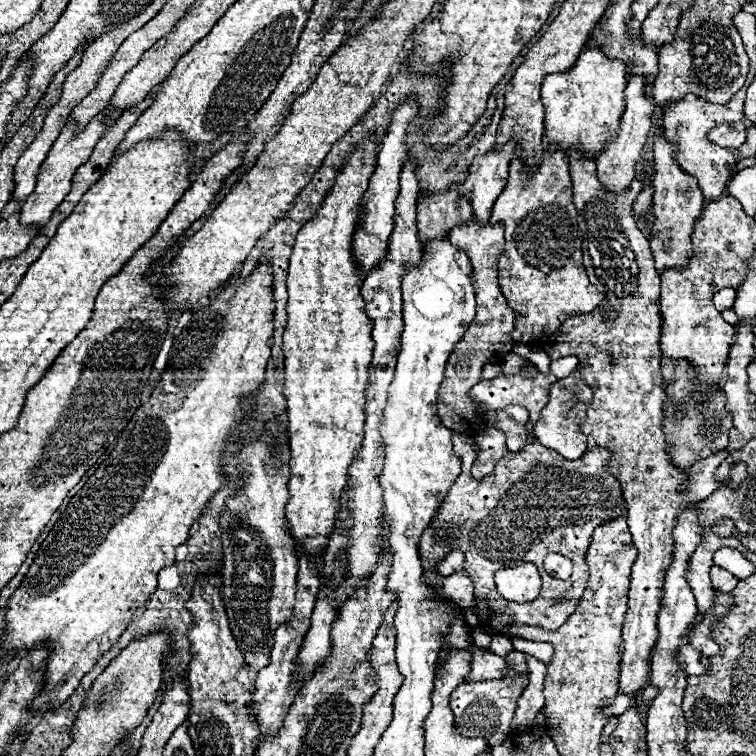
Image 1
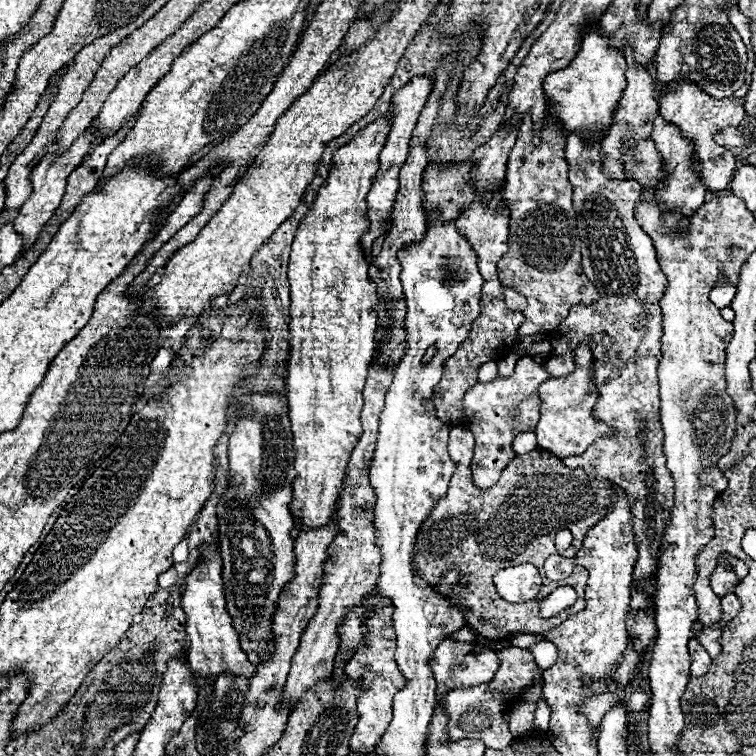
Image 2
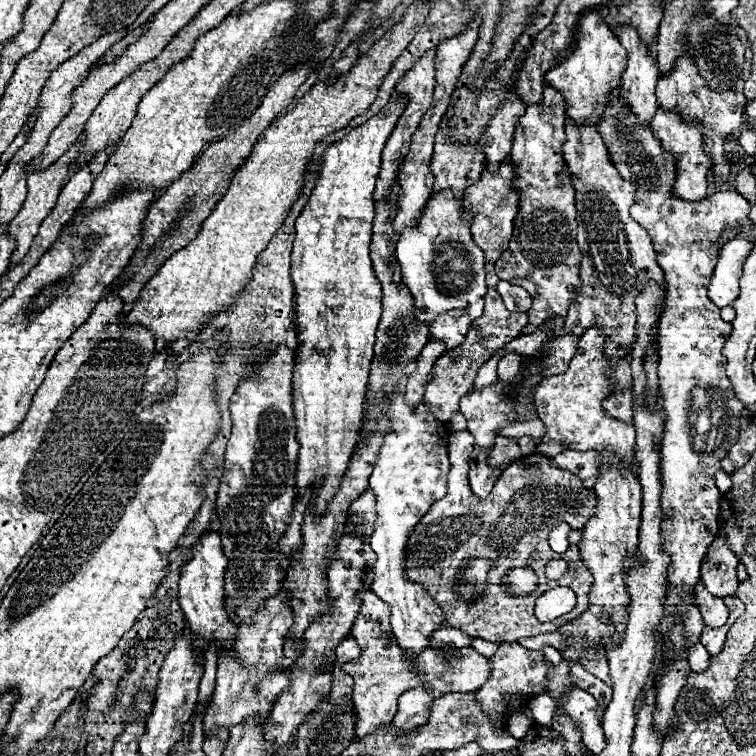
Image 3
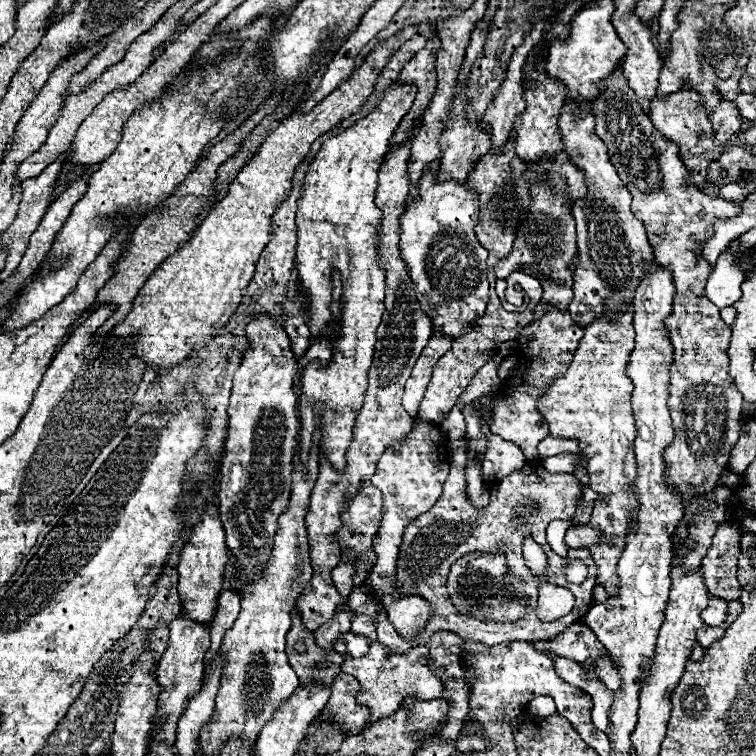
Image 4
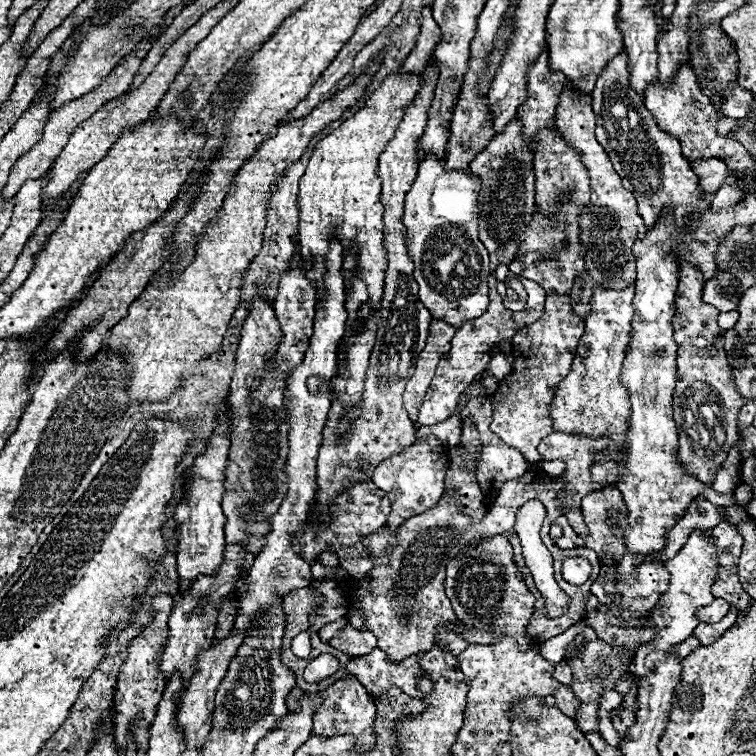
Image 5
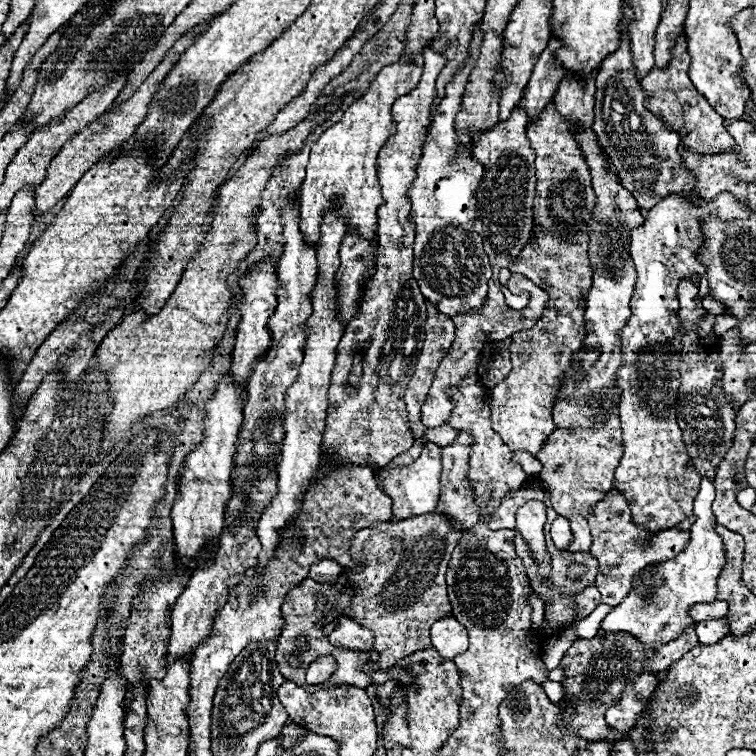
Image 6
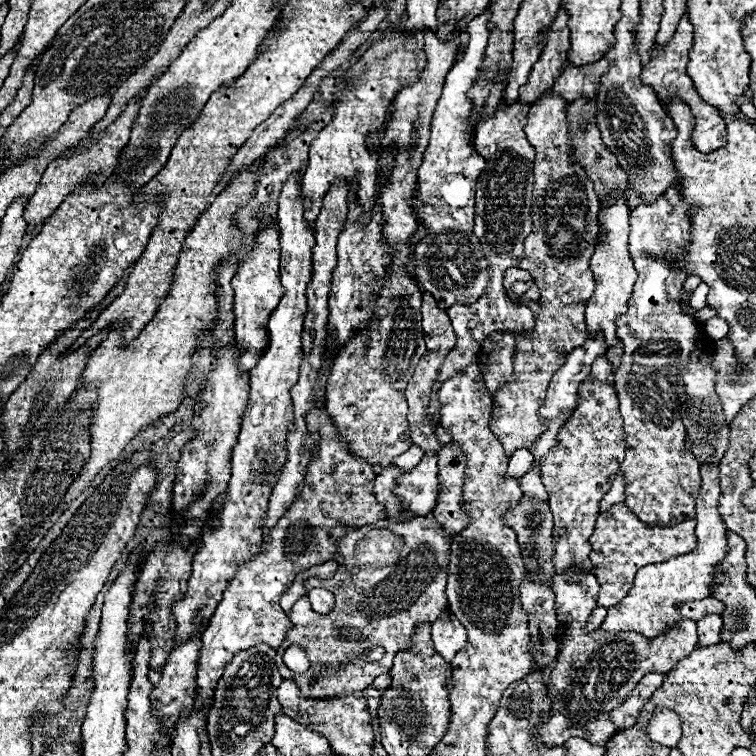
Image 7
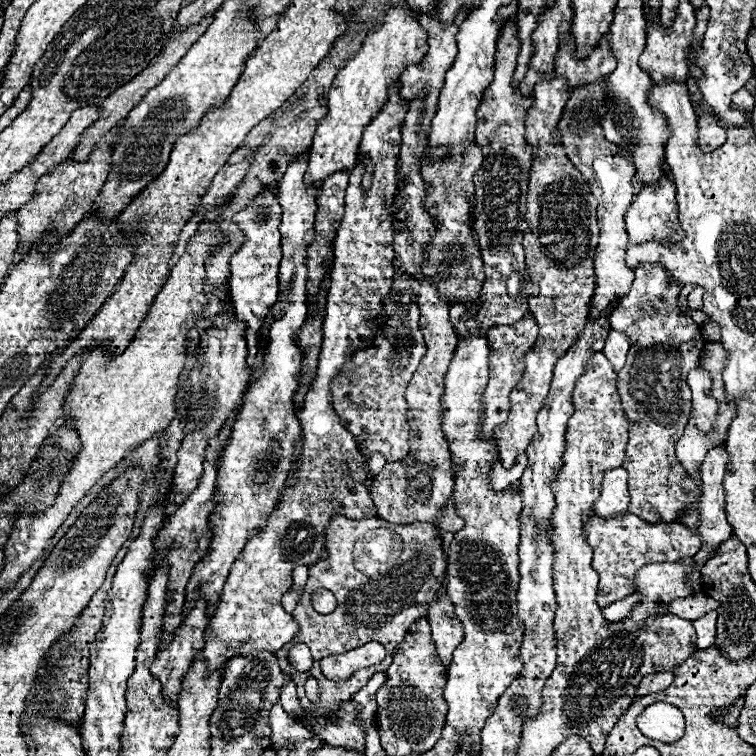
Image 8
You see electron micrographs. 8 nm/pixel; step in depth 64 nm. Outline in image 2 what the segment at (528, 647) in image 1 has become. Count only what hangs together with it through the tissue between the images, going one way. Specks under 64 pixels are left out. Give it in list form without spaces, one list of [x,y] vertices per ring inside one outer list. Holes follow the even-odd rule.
[[[542,640],[542,642],[536,642],[534,646],[528,648],[530,652],[534,652],[534,660],[540,668],[550,668],[554,662],[556,662],[556,646],[548,640]]]

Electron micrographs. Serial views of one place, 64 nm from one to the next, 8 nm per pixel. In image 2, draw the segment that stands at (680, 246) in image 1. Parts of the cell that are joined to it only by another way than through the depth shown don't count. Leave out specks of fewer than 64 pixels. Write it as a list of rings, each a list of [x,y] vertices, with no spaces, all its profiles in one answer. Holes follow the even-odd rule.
[[[660,116],[654,120],[652,140],[654,140],[656,150],[658,150],[662,164],[664,164],[664,180],[658,182],[658,186],[656,186],[656,198],[658,198],[660,210],[662,212],[676,210],[676,212],[684,214],[684,218],[690,218],[690,214],[694,214],[694,210],[698,210],[698,206],[702,206],[704,196],[706,196],[706,188],[700,182],[698,174],[694,172],[694,160],[690,156],[694,152],[694,146],[690,144],[688,138],[680,136],[680,130],[676,126],[668,124]]]

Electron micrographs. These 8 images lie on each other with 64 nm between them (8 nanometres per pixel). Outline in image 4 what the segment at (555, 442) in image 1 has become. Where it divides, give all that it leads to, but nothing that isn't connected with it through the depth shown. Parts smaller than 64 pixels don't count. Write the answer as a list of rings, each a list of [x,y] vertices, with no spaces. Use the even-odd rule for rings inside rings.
[[[632,308],[616,322],[596,320],[584,328],[584,336],[576,348],[570,370],[550,382],[550,386],[538,398],[538,412],[546,418],[550,426],[550,436],[574,438],[582,442],[582,452],[590,456],[590,488],[602,498],[596,500],[594,512],[590,516],[590,526],[600,532],[596,544],[586,546],[590,558],[594,560],[598,574],[596,584],[604,586],[610,598],[618,596],[618,574],[616,564],[624,550],[624,540],[628,530],[634,528],[634,518],[638,510],[638,498],[632,492],[636,478],[634,462],[634,436],[636,426],[630,408],[630,378],[626,378],[626,362],[630,360],[630,350],[634,350],[634,328],[632,328]]]

